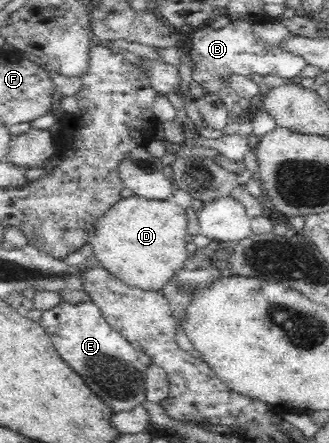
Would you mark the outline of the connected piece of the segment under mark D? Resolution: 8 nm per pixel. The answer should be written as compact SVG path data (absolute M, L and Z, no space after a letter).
M131 195L121 198L97 221L89 242L99 265L129 286L160 290L184 264L187 255L187 212L173 200Z

